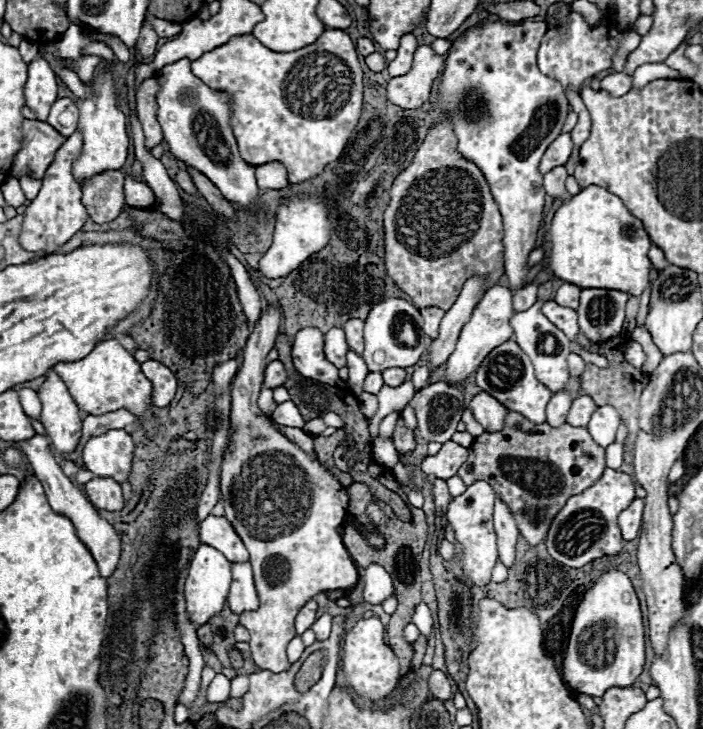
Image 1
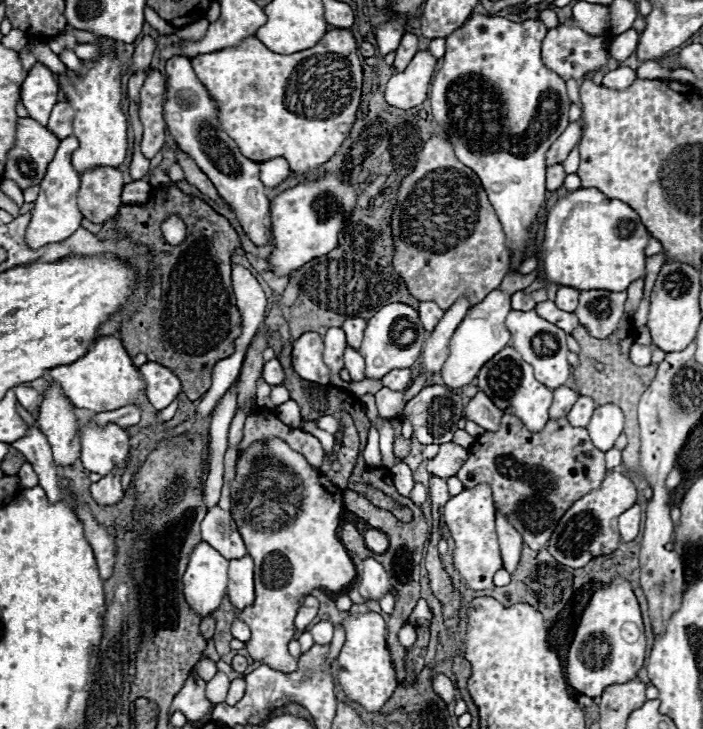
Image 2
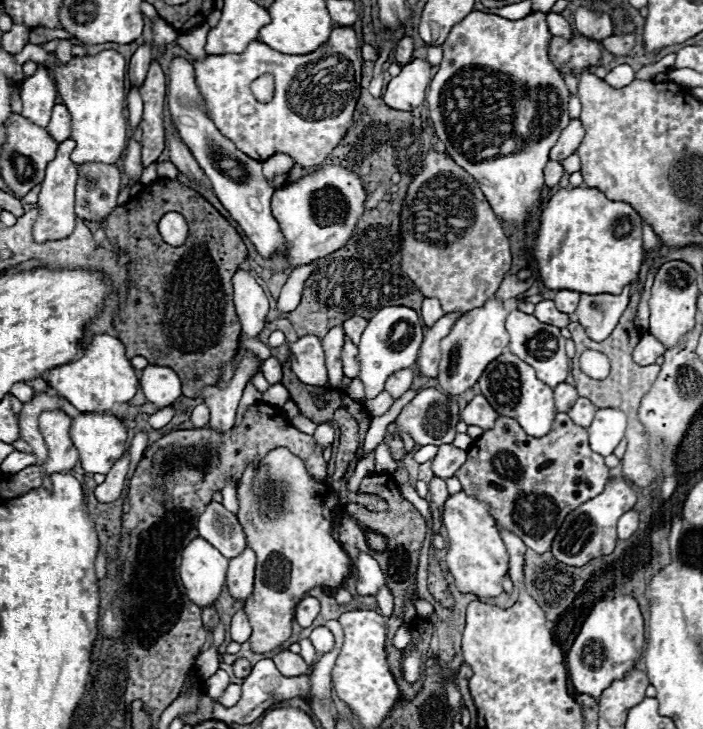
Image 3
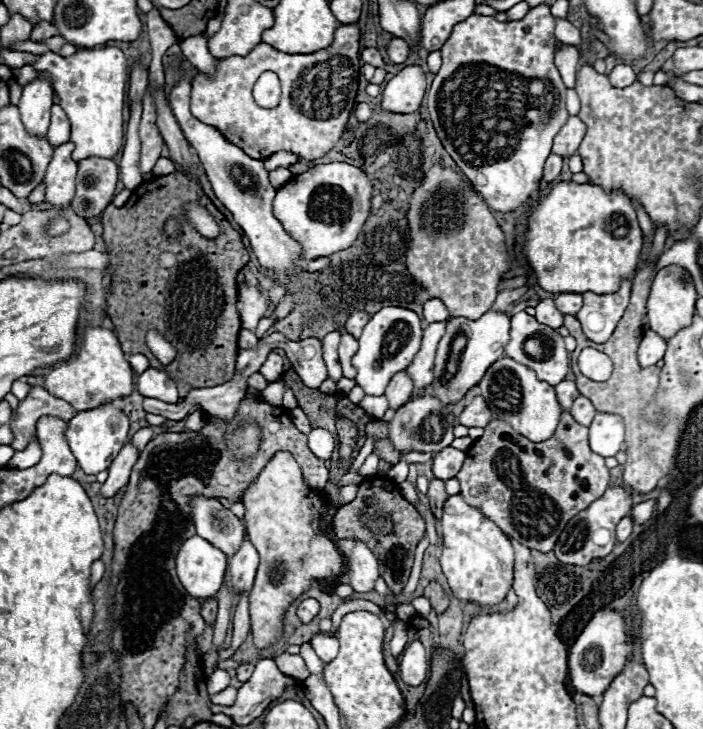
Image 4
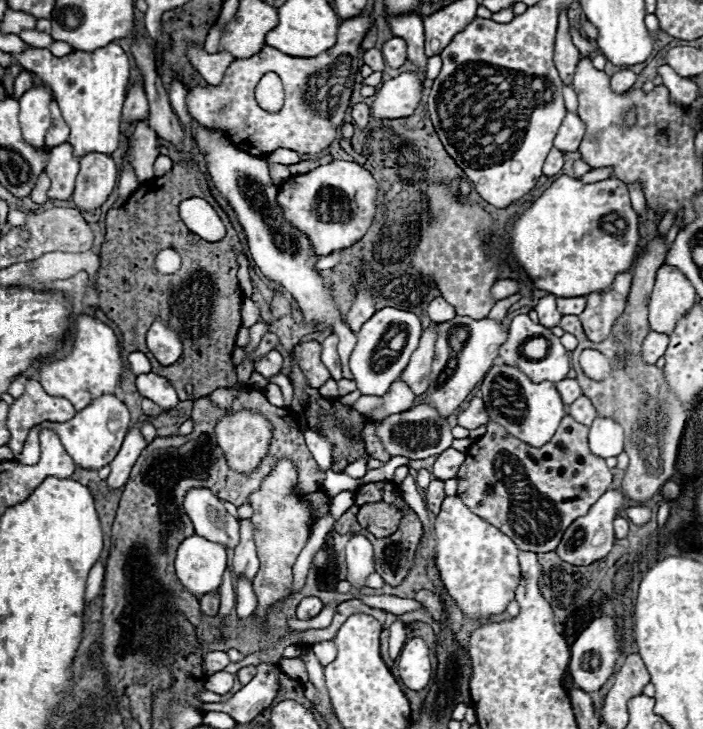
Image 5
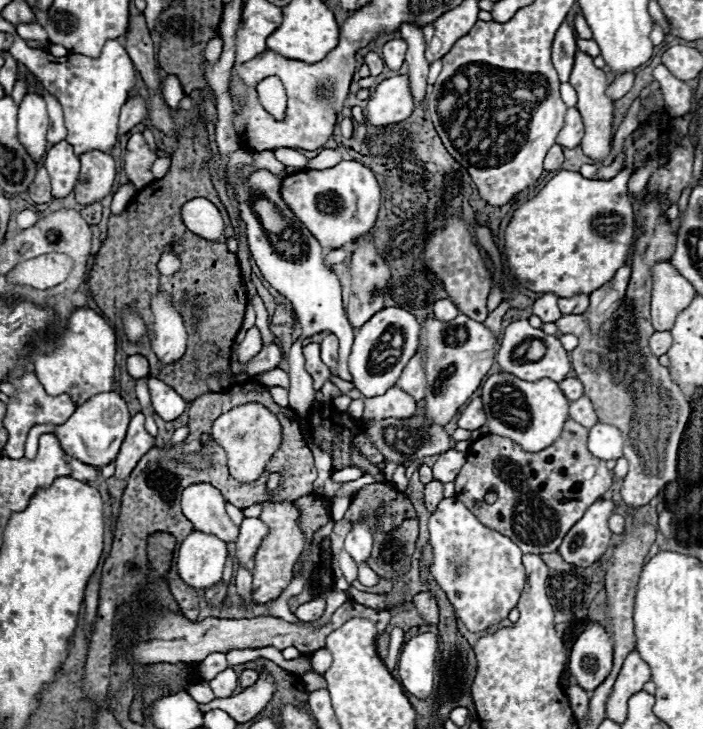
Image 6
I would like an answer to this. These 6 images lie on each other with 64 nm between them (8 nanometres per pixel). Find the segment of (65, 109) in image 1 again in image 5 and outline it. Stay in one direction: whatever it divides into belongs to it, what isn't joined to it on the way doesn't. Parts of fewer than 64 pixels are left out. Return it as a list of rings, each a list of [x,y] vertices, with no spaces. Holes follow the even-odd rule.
[[[54,100],[50,102],[50,114],[52,114],[52,126],[50,126],[48,134],[46,134],[46,146],[48,148],[54,148],[54,146],[66,142],[66,136],[70,134],[70,128],[62,120],[60,108],[58,108],[58,104]]]

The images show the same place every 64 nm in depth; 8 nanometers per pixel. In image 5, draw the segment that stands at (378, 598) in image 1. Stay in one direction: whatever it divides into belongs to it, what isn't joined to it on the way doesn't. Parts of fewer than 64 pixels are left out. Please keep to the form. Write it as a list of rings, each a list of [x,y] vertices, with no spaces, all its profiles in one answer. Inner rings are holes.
[[[352,534],[346,544],[346,564],[352,586],[364,586],[364,578],[374,572],[372,544],[362,534]]]

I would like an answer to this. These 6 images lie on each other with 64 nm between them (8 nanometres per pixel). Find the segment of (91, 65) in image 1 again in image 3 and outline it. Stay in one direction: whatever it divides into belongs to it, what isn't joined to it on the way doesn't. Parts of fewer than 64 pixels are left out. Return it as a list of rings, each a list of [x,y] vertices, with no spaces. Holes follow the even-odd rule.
[[[58,40],[58,46],[56,46],[56,50],[54,50],[56,58],[62,60],[62,62],[68,62],[68,60],[72,58],[70,48],[72,48],[72,42],[70,42],[70,40]]]

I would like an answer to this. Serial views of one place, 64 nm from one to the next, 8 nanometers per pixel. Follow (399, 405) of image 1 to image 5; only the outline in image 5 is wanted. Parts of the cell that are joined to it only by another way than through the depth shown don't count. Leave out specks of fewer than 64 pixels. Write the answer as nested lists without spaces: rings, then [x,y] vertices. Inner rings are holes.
[[[360,396],[360,398],[352,404],[352,408],[354,408],[356,412],[360,412],[360,414],[368,414],[368,412],[374,410],[380,402],[382,402],[382,400],[380,400],[378,396]]]

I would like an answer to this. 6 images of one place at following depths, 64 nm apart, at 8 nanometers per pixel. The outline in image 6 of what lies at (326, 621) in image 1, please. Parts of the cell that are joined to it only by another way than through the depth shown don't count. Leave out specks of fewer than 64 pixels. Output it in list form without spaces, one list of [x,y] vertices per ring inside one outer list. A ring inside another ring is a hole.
[[[320,648],[318,652],[312,654],[312,670],[318,672],[318,674],[324,674],[332,664],[332,656],[326,648]]]

